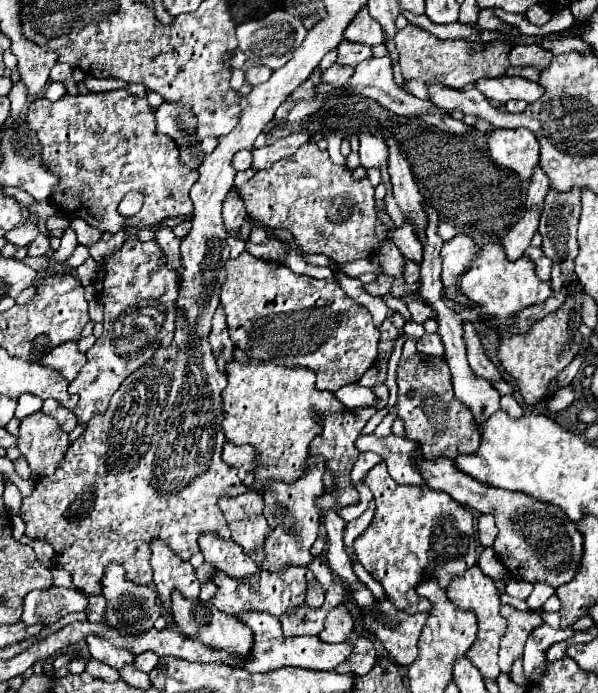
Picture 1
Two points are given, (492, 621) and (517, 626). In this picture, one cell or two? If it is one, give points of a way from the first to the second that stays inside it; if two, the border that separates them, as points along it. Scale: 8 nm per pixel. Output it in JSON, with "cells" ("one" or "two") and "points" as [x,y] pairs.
{"cells":"two","points":[[501,605],[500,614],[507,620],[506,635],[502,638],[499,651],[499,667],[501,673]]}

